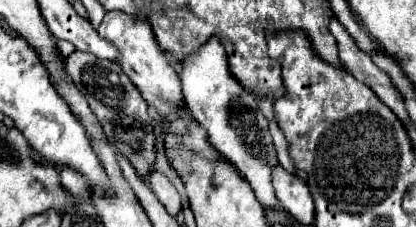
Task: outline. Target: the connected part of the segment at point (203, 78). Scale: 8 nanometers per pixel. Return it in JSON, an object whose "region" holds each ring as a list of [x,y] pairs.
{"region":[[[212,38],[198,52],[186,56],[186,60],[180,66],[180,80],[186,96],[186,106],[192,112],[194,120],[206,130],[208,142],[226,162],[230,162],[240,172],[244,180],[248,180],[258,202],[264,208],[274,210],[278,206],[272,186],[276,148],[268,132],[268,120],[264,118],[256,98],[248,94],[230,74],[230,68],[226,64],[226,50],[218,40]]]}

